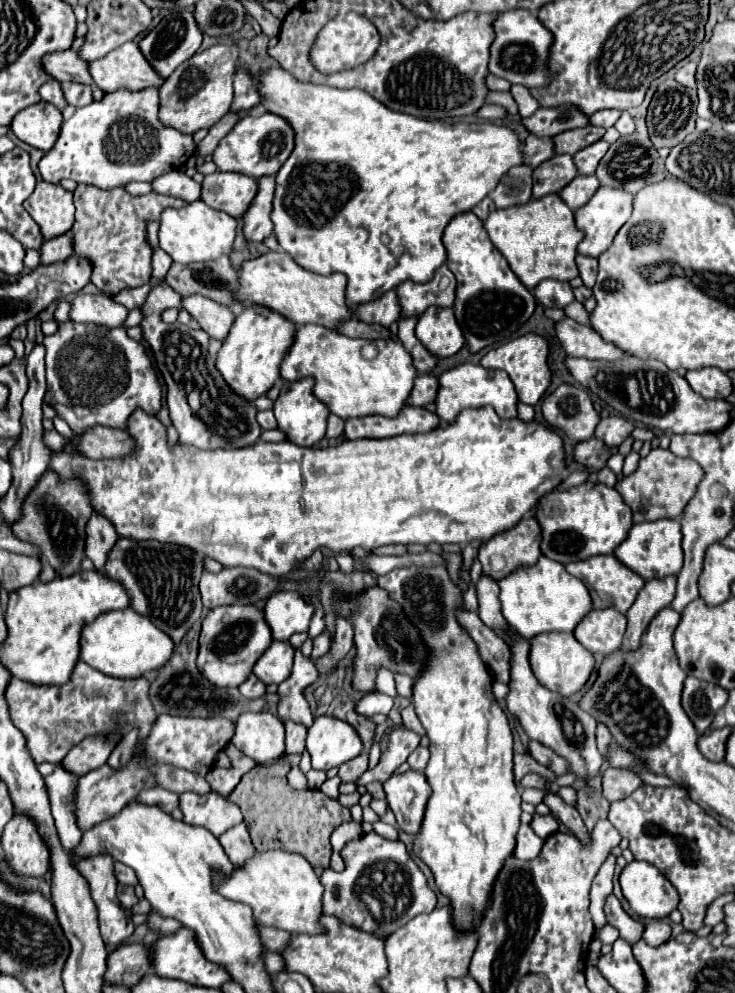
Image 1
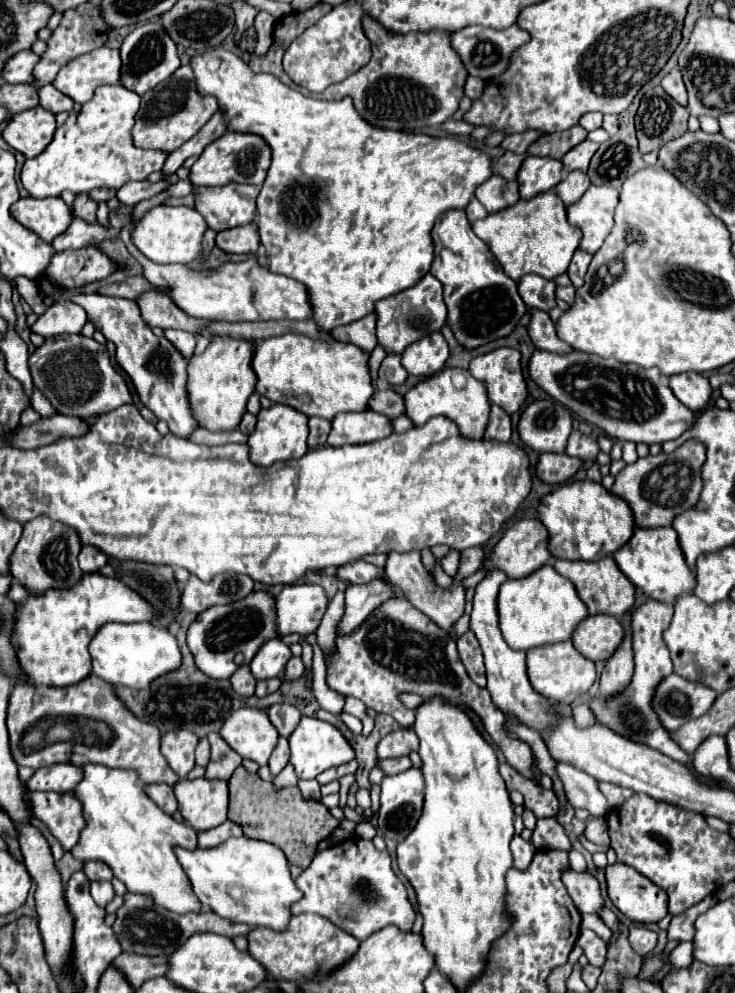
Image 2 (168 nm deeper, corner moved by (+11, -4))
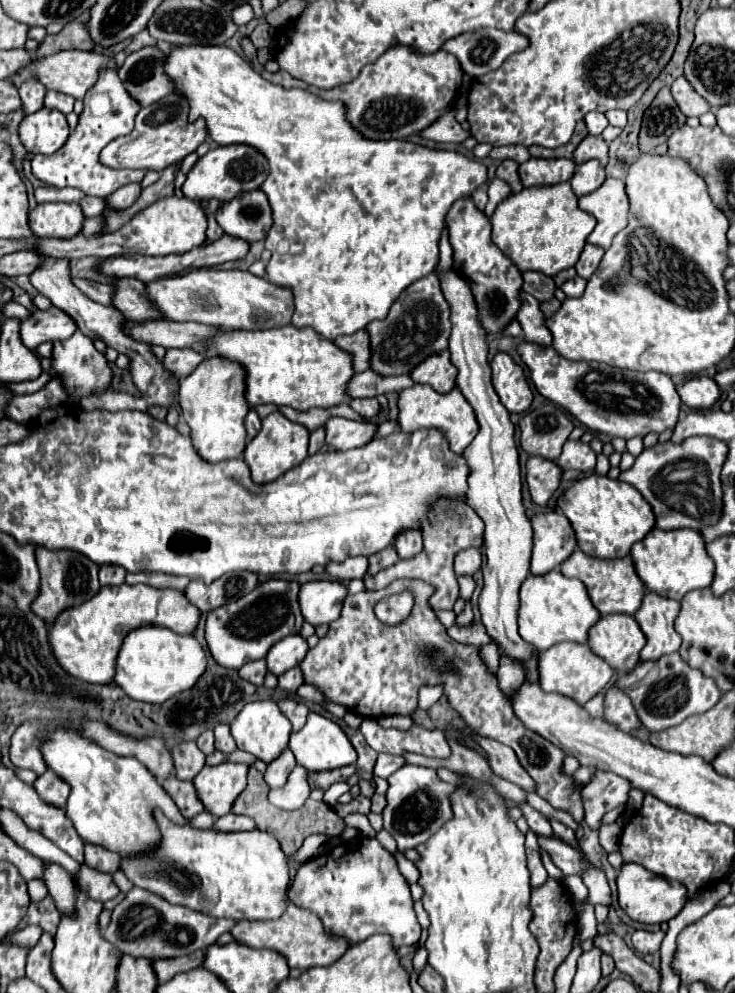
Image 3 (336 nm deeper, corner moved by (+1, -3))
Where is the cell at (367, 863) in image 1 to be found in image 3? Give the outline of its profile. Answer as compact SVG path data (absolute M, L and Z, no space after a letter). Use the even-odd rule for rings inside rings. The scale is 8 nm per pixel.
M357 837L347 843L353 843L353 847L337 845L299 867L289 887L289 901L317 913L327 931L343 935L351 943L365 941L375 933L391 935L395 947L417 943L421 925L413 911L409 885L397 869L395 855L371 837Z

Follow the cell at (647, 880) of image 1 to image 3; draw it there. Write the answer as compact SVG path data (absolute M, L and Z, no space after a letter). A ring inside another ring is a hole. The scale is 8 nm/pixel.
M623 863L617 875L617 889L619 889L619 905L623 907L623 911L633 921L647 923L647 925L665 923L673 919L687 901L687 889L681 883L657 877L637 863Z

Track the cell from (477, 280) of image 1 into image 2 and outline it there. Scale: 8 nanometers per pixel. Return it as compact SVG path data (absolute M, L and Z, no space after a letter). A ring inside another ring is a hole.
M465 210L443 212L431 236L435 242L431 274L445 288L445 304L449 308L447 324L451 326L455 340L463 348L477 348L491 340L509 336L521 316L527 312L527 306L517 294L517 282L509 280L489 246L475 236Z

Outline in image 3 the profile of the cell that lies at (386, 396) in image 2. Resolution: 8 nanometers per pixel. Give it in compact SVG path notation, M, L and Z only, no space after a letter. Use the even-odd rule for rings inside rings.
M367 397L367 399L351 399L349 403L361 417L377 417L381 413L381 405L375 397Z

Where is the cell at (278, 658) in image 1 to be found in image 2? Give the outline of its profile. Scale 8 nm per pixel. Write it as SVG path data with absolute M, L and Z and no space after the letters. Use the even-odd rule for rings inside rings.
M273 638L273 640L265 642L259 648L257 656L251 660L251 672L257 680L267 680L267 678L281 676L289 658L291 658L289 646L283 644L281 638Z

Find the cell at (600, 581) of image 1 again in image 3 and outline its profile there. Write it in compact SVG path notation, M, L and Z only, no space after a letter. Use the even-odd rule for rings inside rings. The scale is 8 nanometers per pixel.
M575 549L573 555L561 565L561 573L565 577L575 577L579 581L583 581L593 605L597 607L597 611L601 615L607 613L625 613L625 615L633 615L643 601L643 595L647 593L645 585L641 583L639 575L635 573L633 561L631 557L623 557L623 559L595 559L585 555L583 551Z

